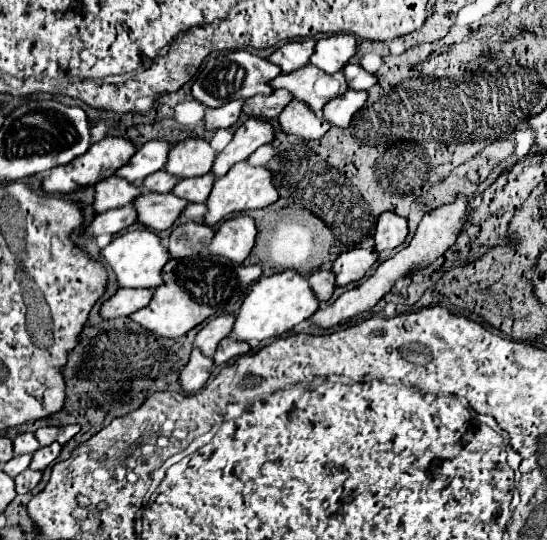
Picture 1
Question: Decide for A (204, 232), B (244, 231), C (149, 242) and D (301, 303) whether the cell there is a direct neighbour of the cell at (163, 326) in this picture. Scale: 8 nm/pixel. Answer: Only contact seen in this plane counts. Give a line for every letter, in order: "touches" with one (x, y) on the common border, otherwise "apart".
A: touches (188, 256)
B: touches (224, 257)
C: touches (161, 274)
D: touches (248, 291)

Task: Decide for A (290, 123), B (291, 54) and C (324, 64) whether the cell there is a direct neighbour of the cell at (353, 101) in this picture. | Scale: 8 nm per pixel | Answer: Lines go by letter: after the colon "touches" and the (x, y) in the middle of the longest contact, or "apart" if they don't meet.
A: touches (326, 121)
B: apart
C: apart

